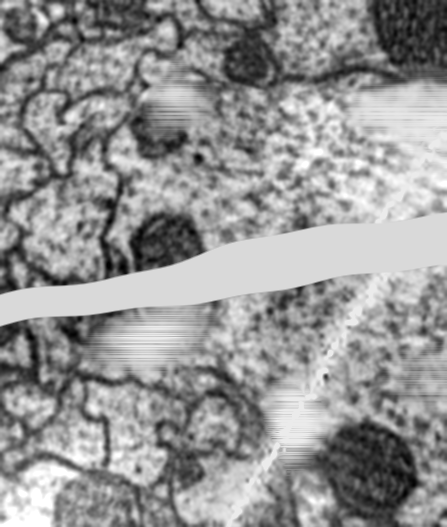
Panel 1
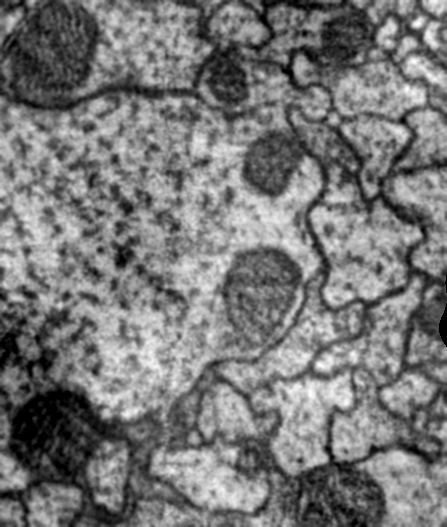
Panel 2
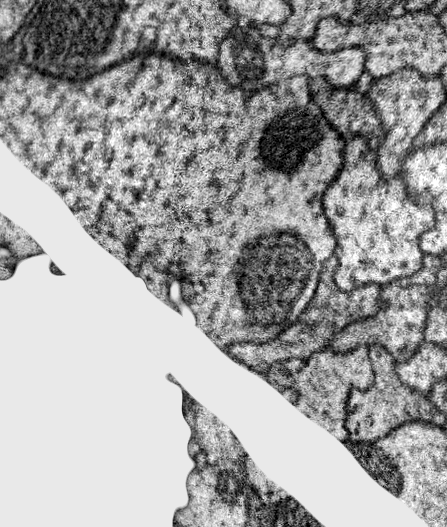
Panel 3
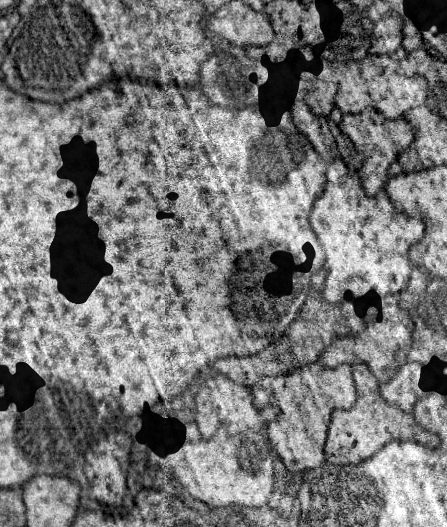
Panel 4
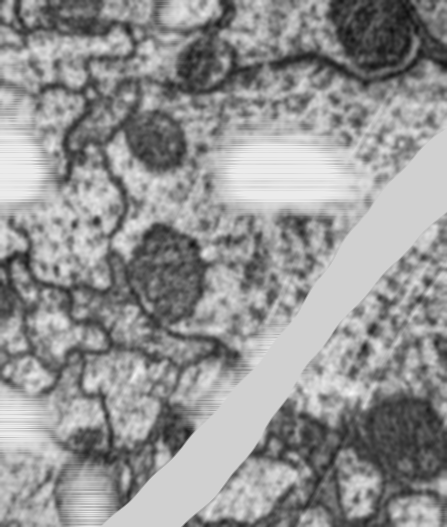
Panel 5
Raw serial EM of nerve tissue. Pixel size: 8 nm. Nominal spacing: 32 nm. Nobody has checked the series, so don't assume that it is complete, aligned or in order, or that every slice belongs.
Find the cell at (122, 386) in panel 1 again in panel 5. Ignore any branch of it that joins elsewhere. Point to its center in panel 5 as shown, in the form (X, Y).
(124, 379)

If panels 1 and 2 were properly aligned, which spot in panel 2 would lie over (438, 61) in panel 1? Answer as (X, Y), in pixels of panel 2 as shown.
(31, 90)

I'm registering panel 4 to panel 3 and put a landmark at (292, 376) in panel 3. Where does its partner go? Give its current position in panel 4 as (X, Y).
(276, 395)

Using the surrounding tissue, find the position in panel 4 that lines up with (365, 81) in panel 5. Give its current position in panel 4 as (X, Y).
(61, 102)

